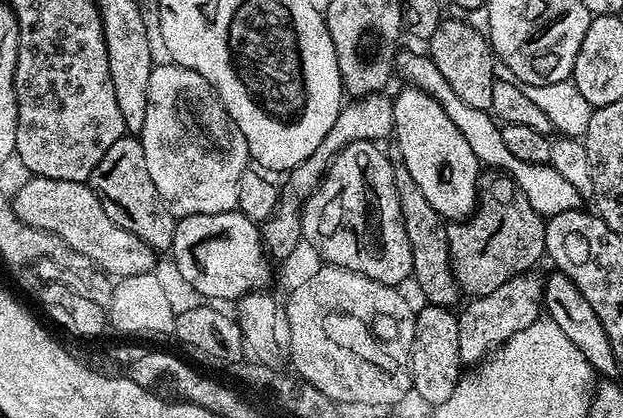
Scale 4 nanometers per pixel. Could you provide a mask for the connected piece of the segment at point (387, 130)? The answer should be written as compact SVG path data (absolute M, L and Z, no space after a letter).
M370 93L369 96L367 97L359 97L359 98L350 100L348 103L342 104L341 110L339 111L339 115L335 119L335 123L331 123L331 131L327 131L327 135L323 135L323 143L319 143L319 147L315 147L315 151L311 151L311 155L307 155L307 159L303 159L303 163L299 163L298 165L294 167L294 169L288 170L288 172L284 174L283 180L285 180L285 186L283 184L280 186L280 189L277 195L277 206L275 207L273 216L270 217L268 221L264 222L264 224L260 226L261 240L264 244L265 252L269 254L270 258L272 258L274 262L285 261L288 259L289 256L292 255L293 252L296 251L297 248L299 247L302 248L302 245L303 245L303 238L301 236L302 208L305 204L306 199L309 198L312 195L312 193L314 193L314 191L318 189L318 187L321 186L322 181L325 180L325 170L328 169L329 164L333 162L333 158L337 156L337 153L339 151L343 151L343 147L347 147L351 143L359 143L360 141L372 141L374 143L384 142L383 140L384 137L386 136L388 138L390 134L392 134L392 131L393 131L393 103L392 103L392 100L390 100L388 96L385 98L385 95L382 95L381 93Z

